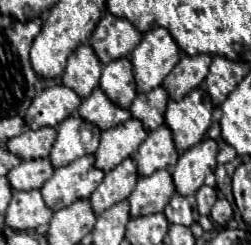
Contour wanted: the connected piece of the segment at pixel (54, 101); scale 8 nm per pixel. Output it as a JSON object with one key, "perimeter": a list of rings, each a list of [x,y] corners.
{"perimeter":[[[55,85],[41,91],[33,99],[27,119],[33,127],[57,127],[63,119],[73,115],[79,105],[81,99],[75,91],[67,89],[65,85]]]}

